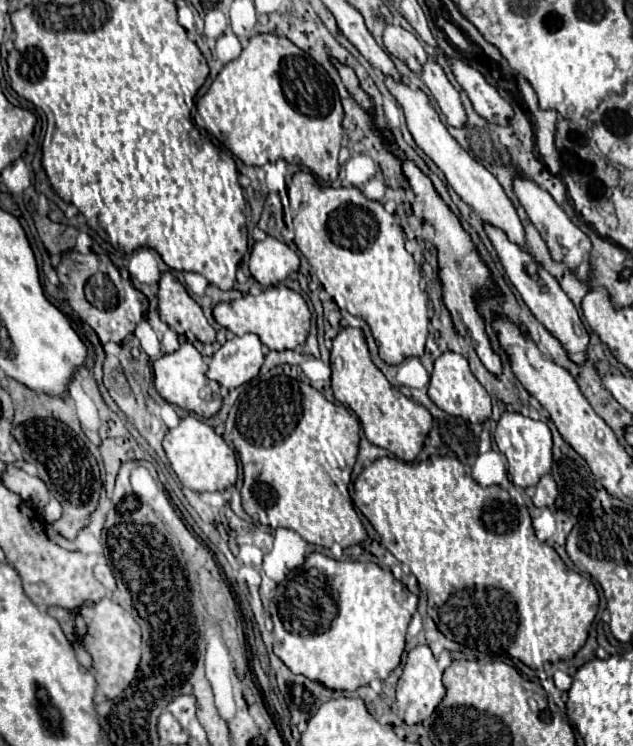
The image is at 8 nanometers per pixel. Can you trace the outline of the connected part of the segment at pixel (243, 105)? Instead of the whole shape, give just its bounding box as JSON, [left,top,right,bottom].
[197,36,344,182]

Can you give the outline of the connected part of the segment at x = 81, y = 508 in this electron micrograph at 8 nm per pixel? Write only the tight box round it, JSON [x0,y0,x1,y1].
[13,418,101,540]

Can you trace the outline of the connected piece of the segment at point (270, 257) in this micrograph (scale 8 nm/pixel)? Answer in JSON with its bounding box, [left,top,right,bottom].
[249,236,299,286]

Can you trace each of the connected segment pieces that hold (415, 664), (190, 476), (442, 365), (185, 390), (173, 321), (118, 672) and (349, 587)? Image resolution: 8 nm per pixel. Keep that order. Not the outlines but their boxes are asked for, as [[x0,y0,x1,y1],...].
[[397,646,445,724],[163,416,237,492],[429,352,491,422],[153,342,221,418],[157,272,215,344],[75,598,141,704],[273,552,417,692]]

